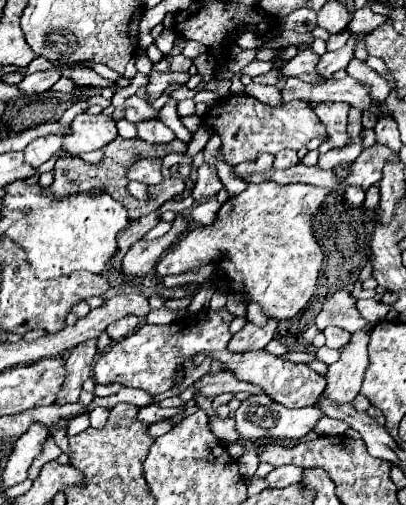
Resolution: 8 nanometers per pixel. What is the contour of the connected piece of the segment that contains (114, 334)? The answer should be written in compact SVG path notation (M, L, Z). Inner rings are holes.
M128 315L128 317L124 317L124 319L120 319L120 321L112 323L112 325L108 325L106 333L108 333L108 337L112 337L112 341L120 341L120 339L124 339L126 335L134 333L136 327L138 327L138 323L140 323L140 319Z

